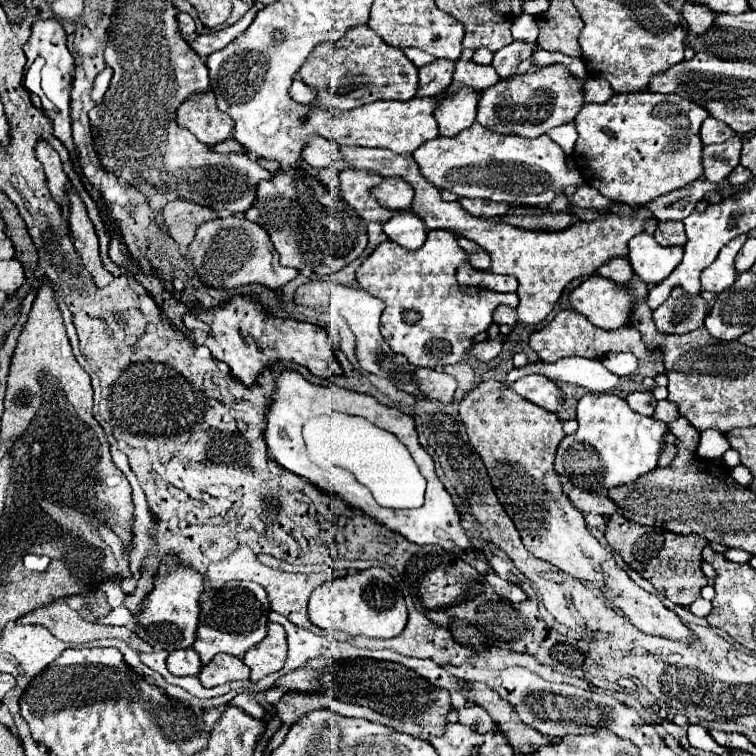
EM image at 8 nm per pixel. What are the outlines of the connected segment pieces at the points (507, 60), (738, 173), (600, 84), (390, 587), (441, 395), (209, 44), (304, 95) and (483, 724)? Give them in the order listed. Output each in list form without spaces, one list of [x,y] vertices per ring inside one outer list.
[[[512,42],[504,48],[500,48],[496,54],[494,54],[494,60],[492,60],[492,66],[496,68],[496,72],[502,76],[502,78],[510,78],[516,74],[516,68],[522,60],[530,60],[532,58],[532,44],[528,42]]]
[[[740,164],[732,171],[728,181],[732,186],[743,185],[750,178],[750,172]]]
[[[588,78],[588,82],[584,82],[584,102],[586,104],[604,104],[610,96],[614,96],[612,88],[608,88],[606,80],[596,80],[596,78]]]
[[[368,568],[318,586],[308,600],[308,618],[314,626],[324,630],[342,630],[346,634],[366,638],[394,638],[404,630],[408,610],[390,572],[384,568]]]
[[[418,368],[416,382],[420,386],[420,392],[430,400],[438,400],[442,404],[450,404],[454,400],[456,380],[444,372],[436,372],[432,368]]]
[[[252,8],[252,10],[248,10],[248,12],[244,14],[244,20],[238,20],[236,24],[226,26],[226,28],[216,30],[216,32],[210,32],[210,34],[198,34],[194,40],[188,40],[188,44],[190,44],[190,46],[194,48],[194,52],[200,54],[200,56],[208,56],[208,54],[212,54],[212,52],[216,52],[216,50],[222,50],[224,46],[228,46],[238,34],[242,34],[242,32],[252,24],[256,12],[258,12],[258,10]]]
[[[294,76],[294,82],[290,86],[290,96],[294,102],[300,102],[300,104],[310,104],[314,100],[314,92],[308,84],[304,84],[300,80],[300,76]]]
[[[476,704],[458,710],[458,722],[470,726],[470,728],[476,730],[478,734],[486,734],[486,732],[498,728],[498,726],[494,724],[494,720],[488,716],[488,712],[486,712],[482,706],[476,706]]]

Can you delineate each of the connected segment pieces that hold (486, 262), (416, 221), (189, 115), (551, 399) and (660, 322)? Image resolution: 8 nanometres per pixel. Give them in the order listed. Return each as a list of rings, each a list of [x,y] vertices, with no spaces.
[[[476,250],[476,252],[466,252],[468,254],[468,260],[470,264],[476,268],[476,270],[488,270],[490,268],[490,256],[486,250]]]
[[[402,210],[392,220],[388,220],[384,224],[384,232],[392,242],[406,250],[418,250],[428,234],[424,220],[410,210]]]
[[[196,92],[176,110],[180,128],[188,128],[202,144],[214,146],[232,136],[234,122],[216,108],[214,92]]]
[[[530,374],[530,376],[524,376],[522,380],[516,380],[514,384],[510,384],[510,388],[516,394],[520,394],[522,398],[526,398],[550,412],[558,412],[562,408],[562,392],[546,376]]]
[[[674,288],[672,296],[652,314],[660,334],[686,334],[704,326],[706,300]]]

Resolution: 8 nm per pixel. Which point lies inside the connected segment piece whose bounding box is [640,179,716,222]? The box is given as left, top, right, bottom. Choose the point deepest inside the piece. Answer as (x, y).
(677, 205)

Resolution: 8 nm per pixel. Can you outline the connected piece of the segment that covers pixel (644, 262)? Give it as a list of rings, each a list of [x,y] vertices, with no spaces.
[[[642,232],[640,236],[634,236],[628,242],[628,258],[634,268],[634,272],[646,282],[646,284],[660,284],[664,278],[672,274],[672,270],[682,260],[682,248],[670,246],[662,248],[656,244],[652,234]]]

